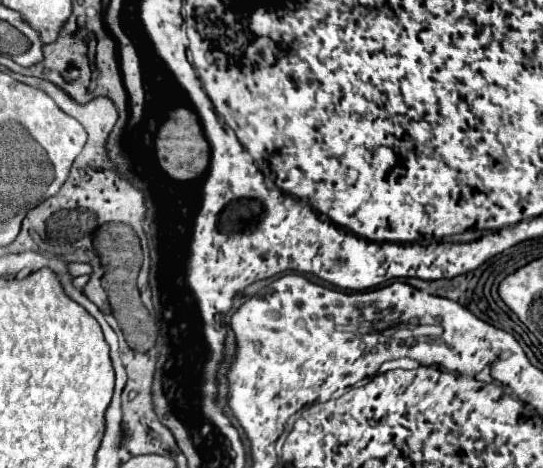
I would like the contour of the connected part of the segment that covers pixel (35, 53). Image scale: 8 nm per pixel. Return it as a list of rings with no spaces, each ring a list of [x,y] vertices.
[[[22,21],[22,25],[24,25],[24,29],[28,31],[28,39],[30,39],[30,43],[32,43],[32,47],[24,53],[24,55],[18,55],[18,59],[20,59],[20,63],[18,65],[22,65],[22,67],[32,67],[32,65],[36,65],[36,63],[40,63],[42,61],[42,39],[38,37],[38,33],[30,27],[30,25],[26,25],[26,21]]]

